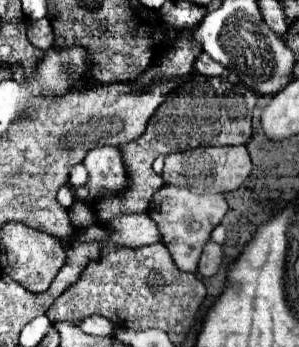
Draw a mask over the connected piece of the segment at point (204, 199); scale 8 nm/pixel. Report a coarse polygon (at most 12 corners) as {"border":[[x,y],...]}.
{"border":[[162,186],[148,214],[182,272],[198,272],[222,194]]}

